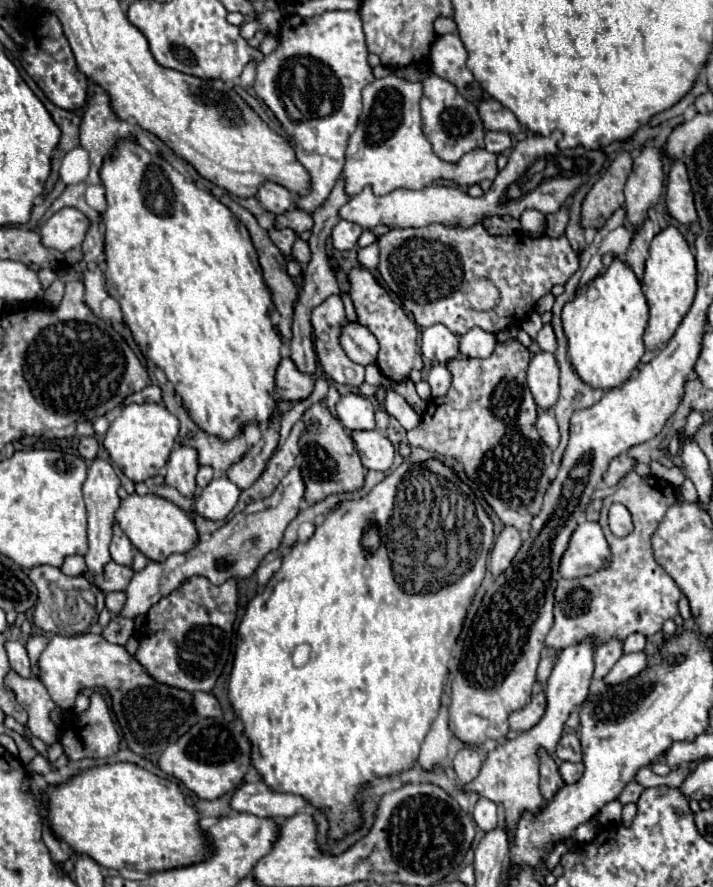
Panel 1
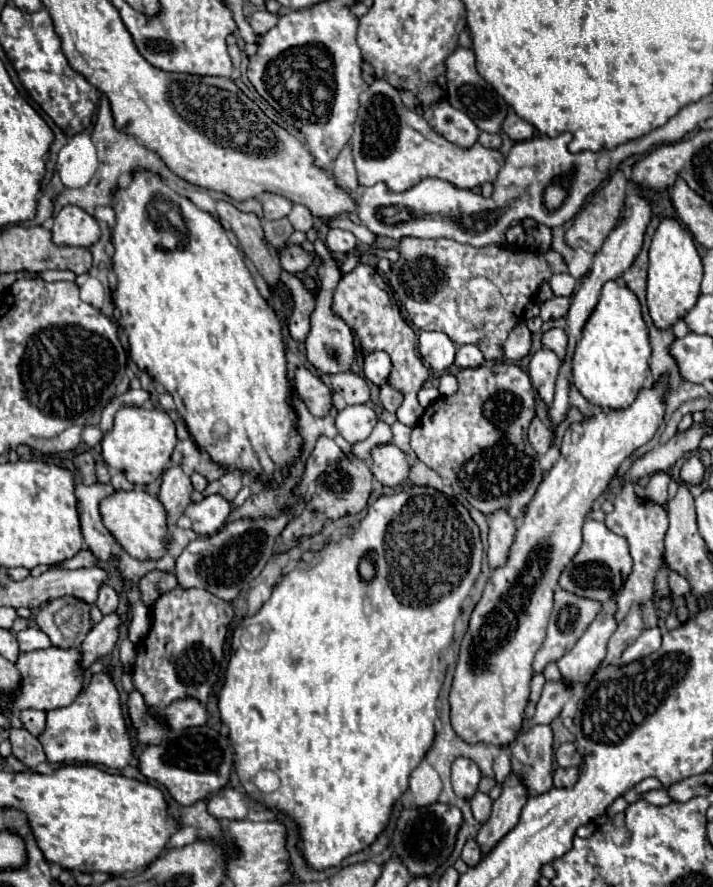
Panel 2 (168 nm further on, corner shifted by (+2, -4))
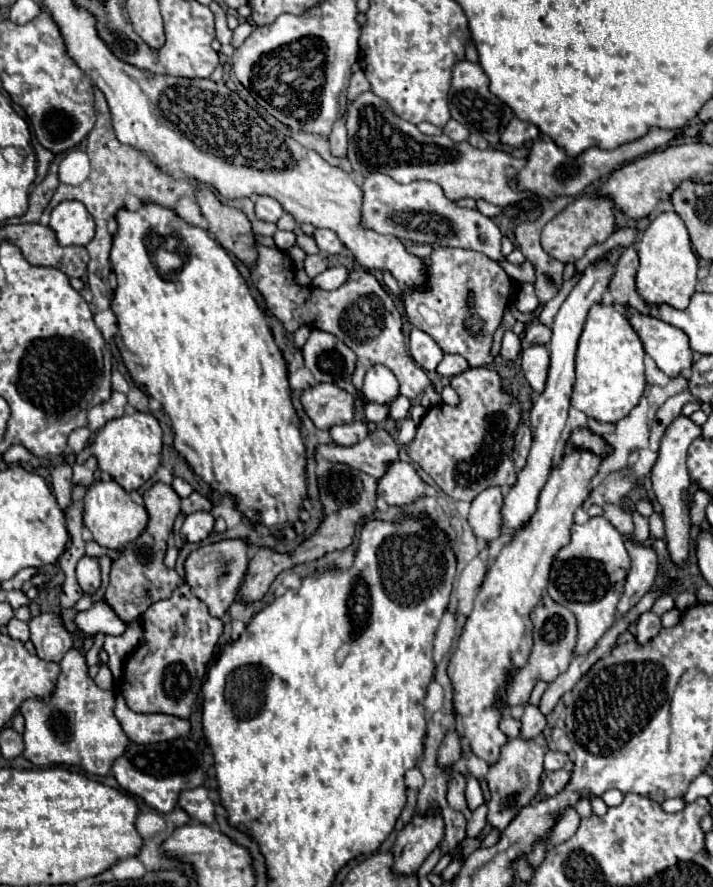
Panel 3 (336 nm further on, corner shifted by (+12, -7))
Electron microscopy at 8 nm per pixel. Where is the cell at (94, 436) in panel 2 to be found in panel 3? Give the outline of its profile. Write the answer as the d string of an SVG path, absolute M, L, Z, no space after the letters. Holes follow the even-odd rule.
M80 427L80 429L76 429L76 431L72 431L72 433L68 435L68 447L70 447L74 453L80 453L80 451L88 445L88 441L90 441L90 431L88 431L88 427Z

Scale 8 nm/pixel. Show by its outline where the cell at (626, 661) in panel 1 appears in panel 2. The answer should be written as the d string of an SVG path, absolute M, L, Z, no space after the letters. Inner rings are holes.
M652 628L652 630L644 630L640 634L640 638L630 644L630 648L626 648L626 652L622 652L622 658L620 658L620 664L626 666L626 664L632 664L636 660L642 660L646 656L650 656L652 652L656 652L660 648L660 642L662 642L662 636L660 636L660 628Z

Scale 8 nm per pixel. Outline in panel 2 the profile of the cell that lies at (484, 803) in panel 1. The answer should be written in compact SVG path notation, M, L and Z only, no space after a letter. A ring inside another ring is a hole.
M476 792L474 798L470 800L472 804L472 814L476 818L476 822L484 824L488 818L490 818L490 808L492 808L492 800L488 794L482 794L482 792Z

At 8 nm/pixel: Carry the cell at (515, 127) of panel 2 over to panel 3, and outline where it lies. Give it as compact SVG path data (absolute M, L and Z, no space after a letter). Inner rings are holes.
M514 117L512 123L506 127L504 135L500 137L500 141L504 145L510 145L510 147L522 147L524 143L534 141L539 135L540 131L536 125L526 123L526 121L520 121L518 117Z

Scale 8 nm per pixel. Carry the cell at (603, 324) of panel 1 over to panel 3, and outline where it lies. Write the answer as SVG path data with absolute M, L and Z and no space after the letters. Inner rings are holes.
M594 305L578 343L572 407L600 423L616 423L638 405L644 389L644 347L640 337L632 331L628 319L612 305Z

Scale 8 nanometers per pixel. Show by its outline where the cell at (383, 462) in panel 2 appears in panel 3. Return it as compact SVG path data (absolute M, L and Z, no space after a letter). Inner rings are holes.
M396 461L388 465L388 471L384 479L378 481L378 495L388 503L396 507L412 505L420 497L426 495L426 483L416 473L414 465Z

